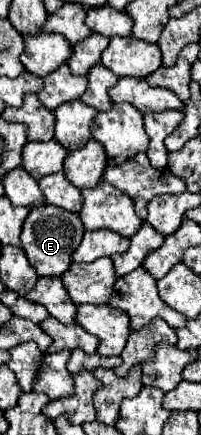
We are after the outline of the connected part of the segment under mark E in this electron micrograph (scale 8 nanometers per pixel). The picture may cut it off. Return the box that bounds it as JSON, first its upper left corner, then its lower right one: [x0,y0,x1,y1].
[21,204,85,276]

